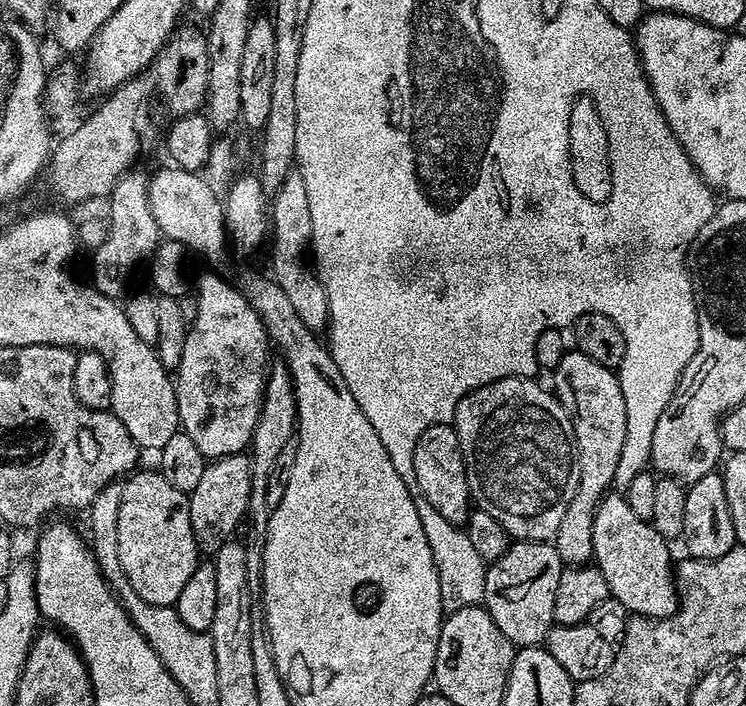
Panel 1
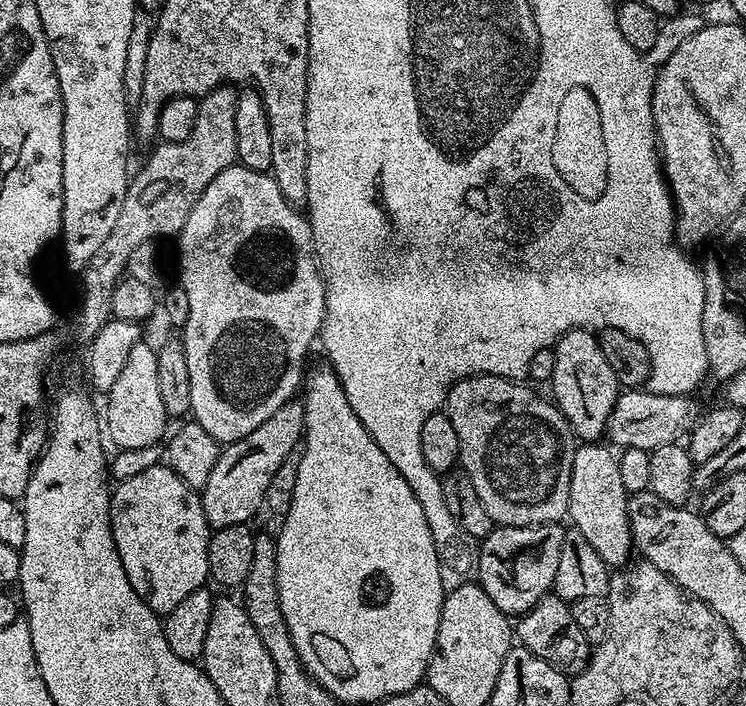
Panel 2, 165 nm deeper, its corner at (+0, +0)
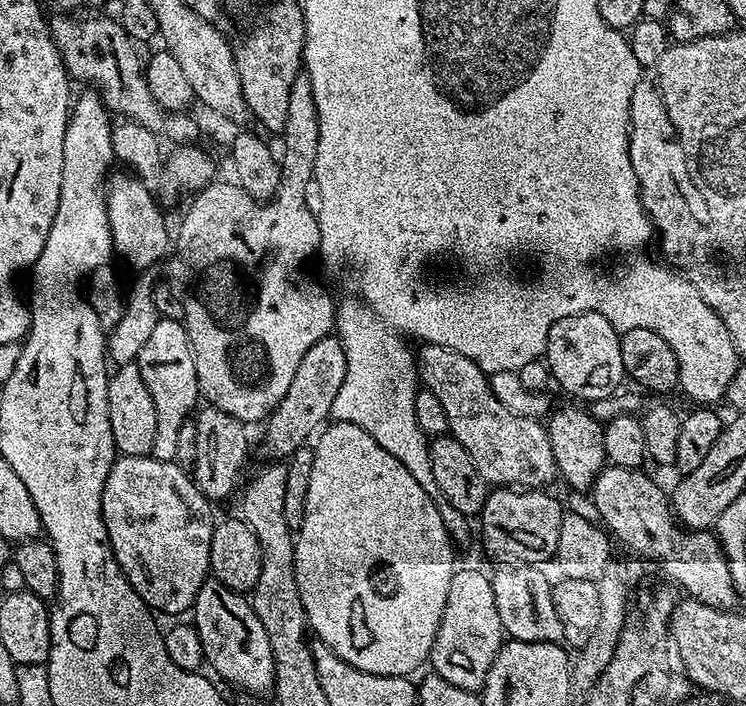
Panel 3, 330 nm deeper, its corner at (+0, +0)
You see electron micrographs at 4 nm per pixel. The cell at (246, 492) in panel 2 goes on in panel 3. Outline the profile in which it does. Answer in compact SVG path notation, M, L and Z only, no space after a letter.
M339 335L323 336L310 346L310 350L306 350L306 354L302 354L302 362L298 362L298 370L294 370L290 390L286 390L282 402L278 402L266 421L268 429L264 432L264 444L272 455L269 457L290 457L294 450L305 447L317 435L318 429L332 415L334 398L338 398L338 390L342 390L342 378L346 378L346 350Z

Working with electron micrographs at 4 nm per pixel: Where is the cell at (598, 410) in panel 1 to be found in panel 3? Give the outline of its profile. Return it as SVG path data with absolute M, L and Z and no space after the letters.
M583 312L570 318L562 318L550 326L546 363L552 372L552 379L564 392L580 402L601 400L613 395L620 383L625 383L622 366L620 333L602 314Z

